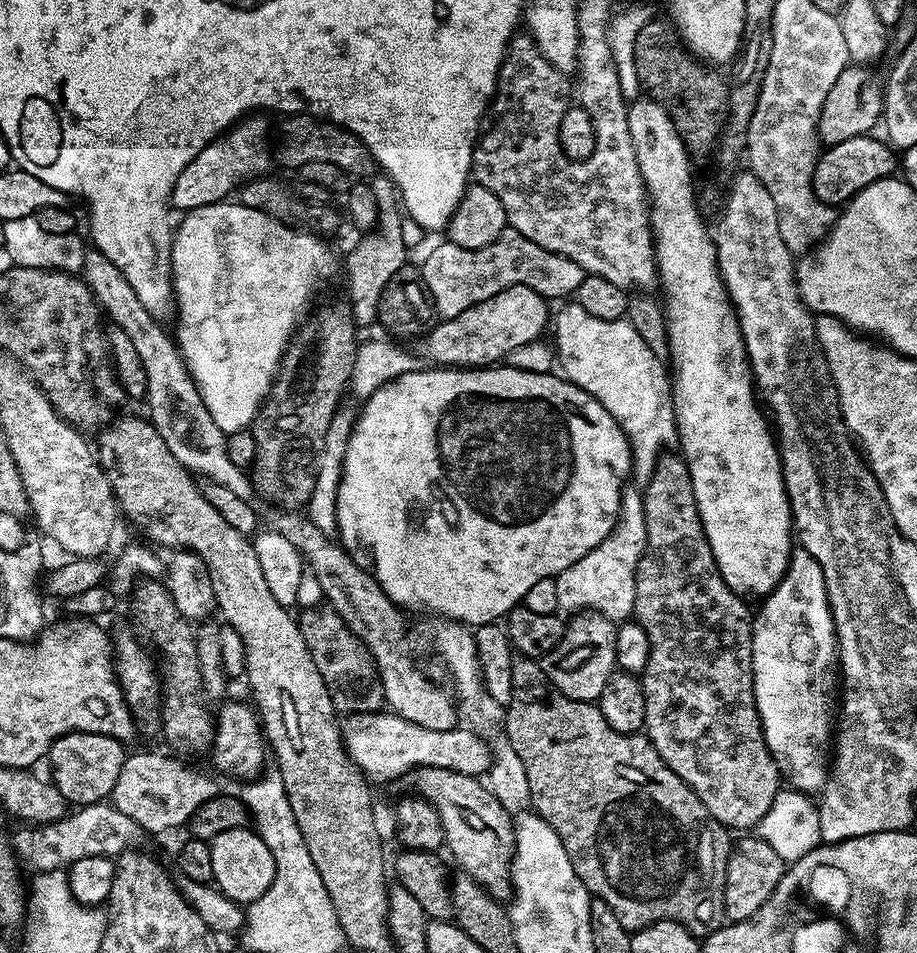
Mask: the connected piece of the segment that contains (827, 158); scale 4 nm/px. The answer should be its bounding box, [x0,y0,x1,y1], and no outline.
[813,134,898,206]

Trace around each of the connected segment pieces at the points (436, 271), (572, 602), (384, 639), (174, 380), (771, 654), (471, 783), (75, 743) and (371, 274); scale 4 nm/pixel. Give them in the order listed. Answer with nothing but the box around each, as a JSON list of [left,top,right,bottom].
[[422,230,586,320],[555,483,646,622],[271,510,459,732],[82,250,254,501],[752,547,838,794],[402,766,515,899],[46,732,126,806],[346,174,408,327]]

